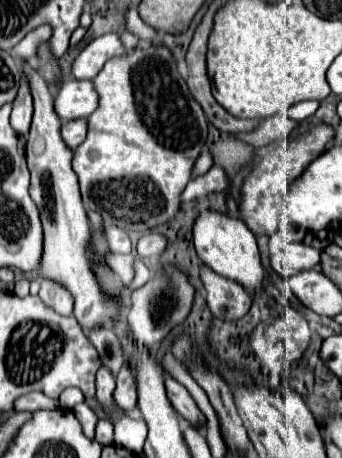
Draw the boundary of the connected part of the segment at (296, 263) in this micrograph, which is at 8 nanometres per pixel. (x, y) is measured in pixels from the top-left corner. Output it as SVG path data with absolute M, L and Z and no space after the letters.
M289 243L287 251L271 253L271 267L281 275L293 275L309 267L319 265L319 251L313 247L307 247L303 243Z

